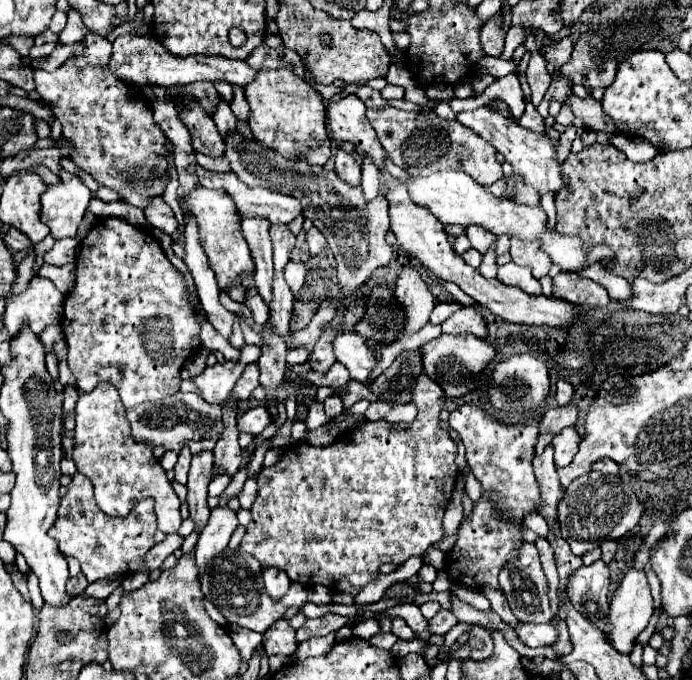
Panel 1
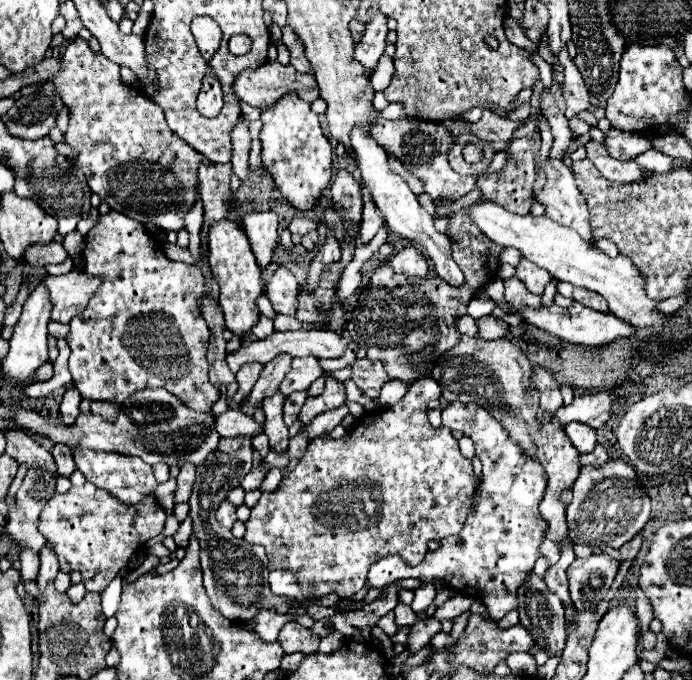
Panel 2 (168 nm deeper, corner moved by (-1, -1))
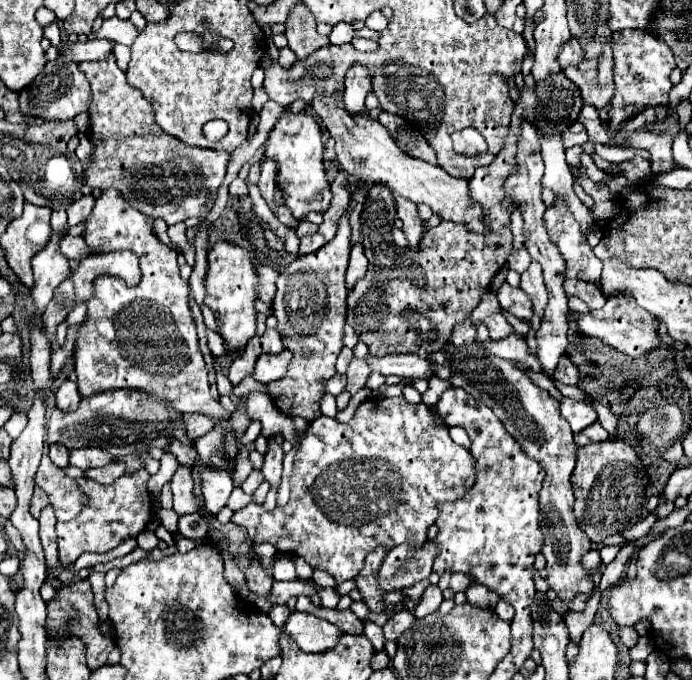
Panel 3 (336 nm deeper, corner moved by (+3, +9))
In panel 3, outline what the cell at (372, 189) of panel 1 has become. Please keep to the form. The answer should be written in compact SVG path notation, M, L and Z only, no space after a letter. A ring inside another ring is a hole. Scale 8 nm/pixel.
M356 244L352 248L350 264L348 264L348 272L346 272L346 288L348 290L354 288L354 282L358 282L358 278L366 276L366 268L368 268L368 260L362 252L362 244Z

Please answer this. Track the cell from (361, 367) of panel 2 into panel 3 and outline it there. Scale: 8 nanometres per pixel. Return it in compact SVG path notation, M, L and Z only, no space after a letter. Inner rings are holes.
M368 354L368 364L372 370L384 374L384 376L400 376L400 378L422 378L422 380L428 380L434 370L430 368L430 362L426 358L420 358L420 356L412 356L412 354L406 354L406 356L384 356L384 358L376 358L376 356L370 356Z

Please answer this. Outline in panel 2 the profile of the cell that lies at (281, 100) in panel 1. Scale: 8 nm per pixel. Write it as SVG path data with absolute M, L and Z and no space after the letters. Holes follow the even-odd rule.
M288 92L270 108L262 108L260 120L264 128L262 140L262 162L272 174L282 196L300 210L314 208L322 190L332 178L332 146L322 132L318 114L310 108L310 102L302 100L296 92Z

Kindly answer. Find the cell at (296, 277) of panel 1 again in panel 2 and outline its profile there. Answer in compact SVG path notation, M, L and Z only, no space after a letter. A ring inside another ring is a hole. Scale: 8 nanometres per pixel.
M280 266L266 286L266 296L270 298L274 310L280 314L294 316L298 310L298 294L300 284L296 282L294 274L288 268Z

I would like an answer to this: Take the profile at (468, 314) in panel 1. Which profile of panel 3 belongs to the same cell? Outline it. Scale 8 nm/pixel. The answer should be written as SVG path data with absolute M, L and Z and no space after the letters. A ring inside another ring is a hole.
M502 314L488 316L488 318L484 320L484 324L486 324L492 340L502 340L502 338L506 338L506 336L510 336L510 334L514 332L512 326L510 326L510 322L508 322Z

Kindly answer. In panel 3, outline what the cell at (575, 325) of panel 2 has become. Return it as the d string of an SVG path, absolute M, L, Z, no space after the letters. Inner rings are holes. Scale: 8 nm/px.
M619 293L609 297L606 300L606 306L600 310L592 310L588 314L578 314L578 326L584 336L600 338L602 342L610 344L612 348L616 348L618 352L626 354L632 360L642 358L644 354L648 354L652 350L658 350L662 344L658 338L658 324L654 322L654 316L650 312L642 310L629 293Z

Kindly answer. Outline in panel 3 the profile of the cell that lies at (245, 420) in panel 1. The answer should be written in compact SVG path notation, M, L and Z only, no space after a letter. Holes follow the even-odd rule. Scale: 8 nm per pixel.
M186 414L186 436L188 440L198 440L202 434L208 434L214 428L212 418L202 416L202 414Z

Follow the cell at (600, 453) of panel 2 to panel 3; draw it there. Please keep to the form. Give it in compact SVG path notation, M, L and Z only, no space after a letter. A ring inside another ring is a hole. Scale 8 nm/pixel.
M594 422L594 426L588 426L582 434L576 434L574 440L578 446L584 446L584 444L592 444L592 442L604 442L608 440L610 434L600 426L600 422Z

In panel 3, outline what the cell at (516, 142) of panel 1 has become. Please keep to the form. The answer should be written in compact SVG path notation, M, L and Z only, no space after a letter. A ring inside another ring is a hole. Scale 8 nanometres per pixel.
M556 198L554 206L546 210L544 226L566 262L566 278L578 278L600 288L602 262L594 256L592 246L582 236L574 216L568 214L562 198Z

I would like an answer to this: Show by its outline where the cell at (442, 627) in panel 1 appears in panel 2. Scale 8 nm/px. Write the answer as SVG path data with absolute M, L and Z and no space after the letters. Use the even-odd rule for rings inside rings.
M434 616L432 618L426 618L426 620L418 620L412 630L410 630L410 636L408 636L408 650L414 654L418 652L422 646L426 646L432 636L436 636L438 632L442 630L442 622L436 620Z

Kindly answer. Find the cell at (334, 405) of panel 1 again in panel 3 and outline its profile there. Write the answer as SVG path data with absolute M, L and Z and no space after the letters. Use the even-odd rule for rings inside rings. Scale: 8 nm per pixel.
M336 374L334 378L330 378L326 382L326 390L330 394L334 394L334 396L338 396L340 392L344 392L344 388L346 388L346 376L340 376L340 374Z

